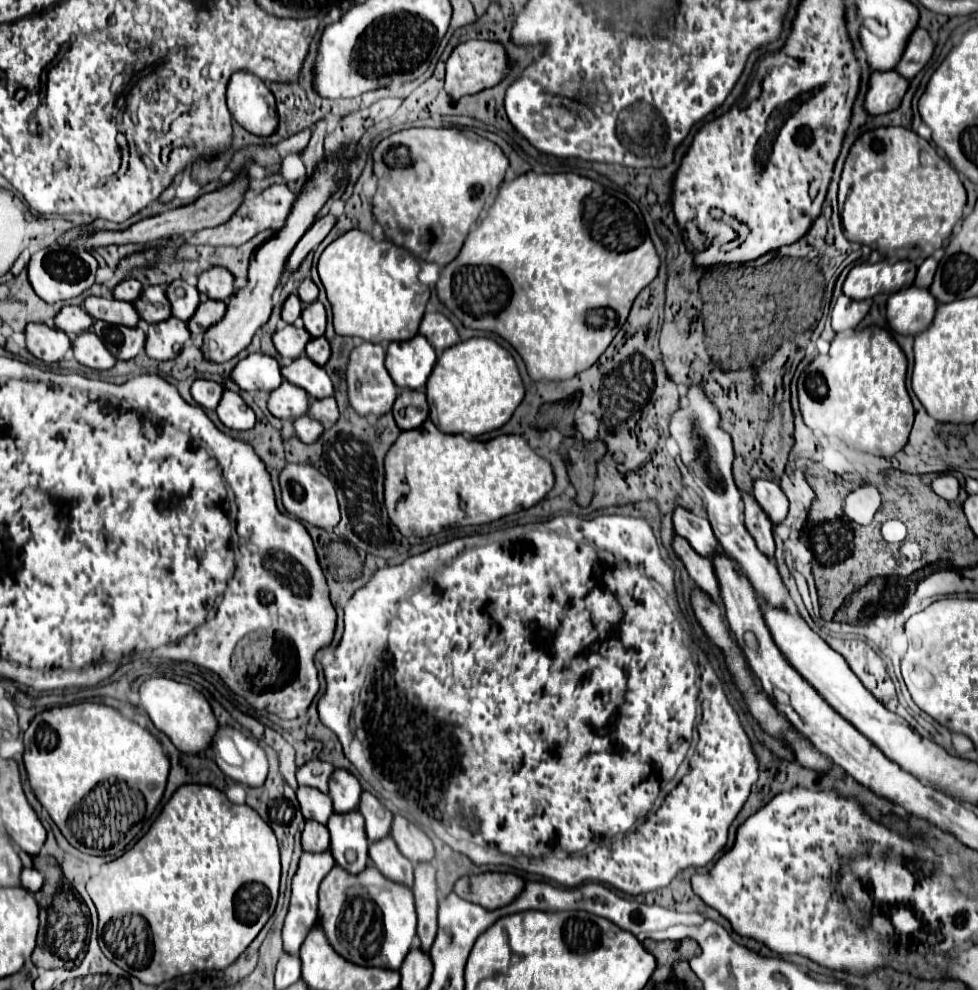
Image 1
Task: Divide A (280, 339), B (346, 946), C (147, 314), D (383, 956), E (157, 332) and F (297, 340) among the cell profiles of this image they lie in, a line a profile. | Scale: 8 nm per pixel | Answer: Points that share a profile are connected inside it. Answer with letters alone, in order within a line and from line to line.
A F
B D
C
E

